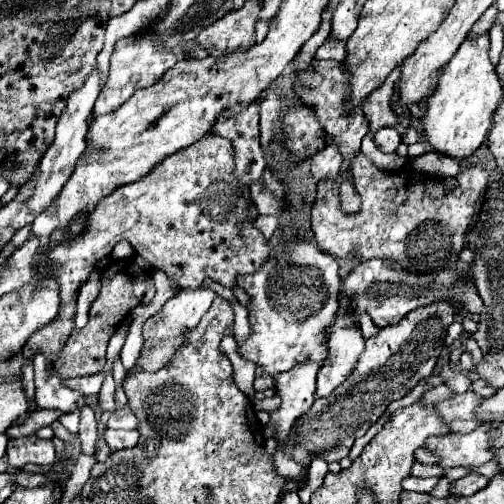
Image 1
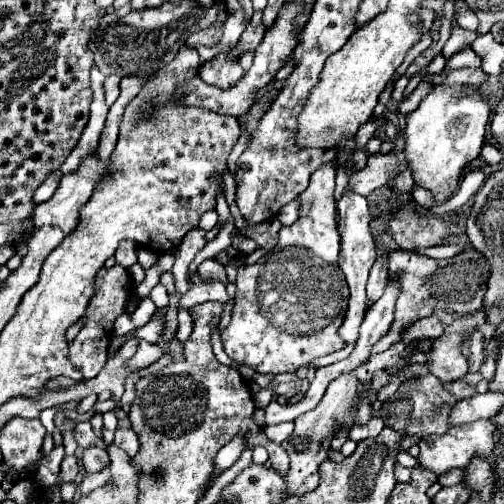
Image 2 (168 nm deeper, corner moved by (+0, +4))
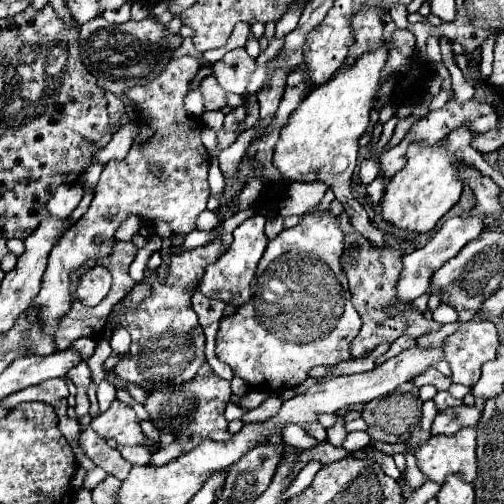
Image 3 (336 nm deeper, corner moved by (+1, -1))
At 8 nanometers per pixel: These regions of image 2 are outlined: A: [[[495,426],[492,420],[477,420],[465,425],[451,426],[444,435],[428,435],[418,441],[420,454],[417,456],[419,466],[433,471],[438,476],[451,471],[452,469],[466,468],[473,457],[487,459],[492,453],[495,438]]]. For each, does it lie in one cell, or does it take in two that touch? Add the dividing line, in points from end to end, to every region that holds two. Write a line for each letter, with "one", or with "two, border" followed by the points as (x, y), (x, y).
A: one

